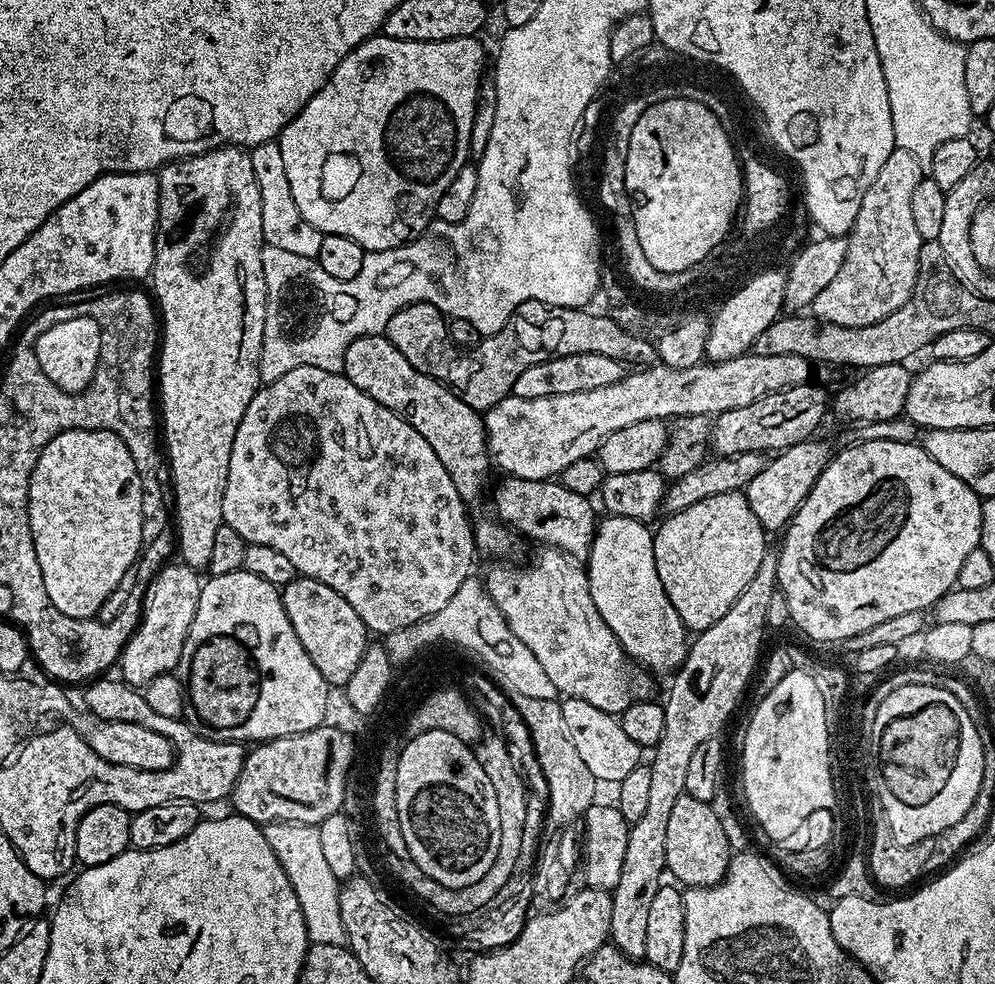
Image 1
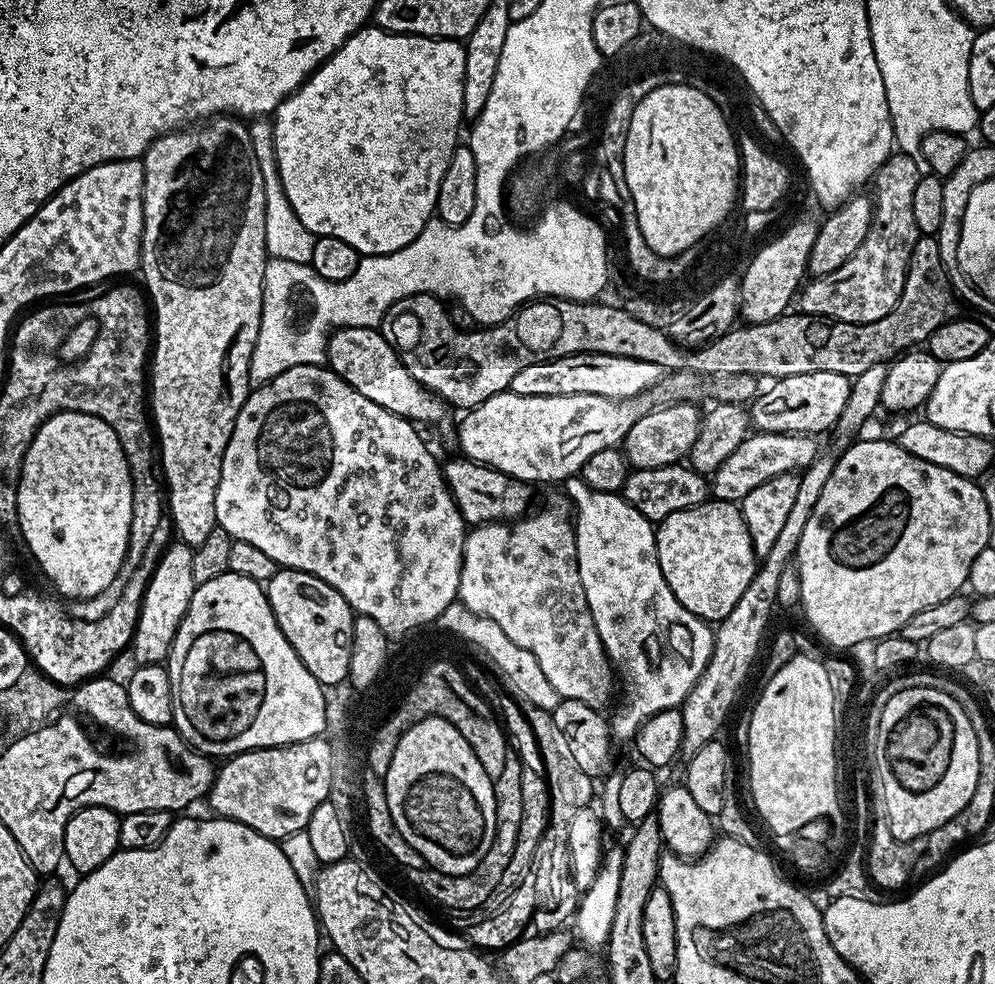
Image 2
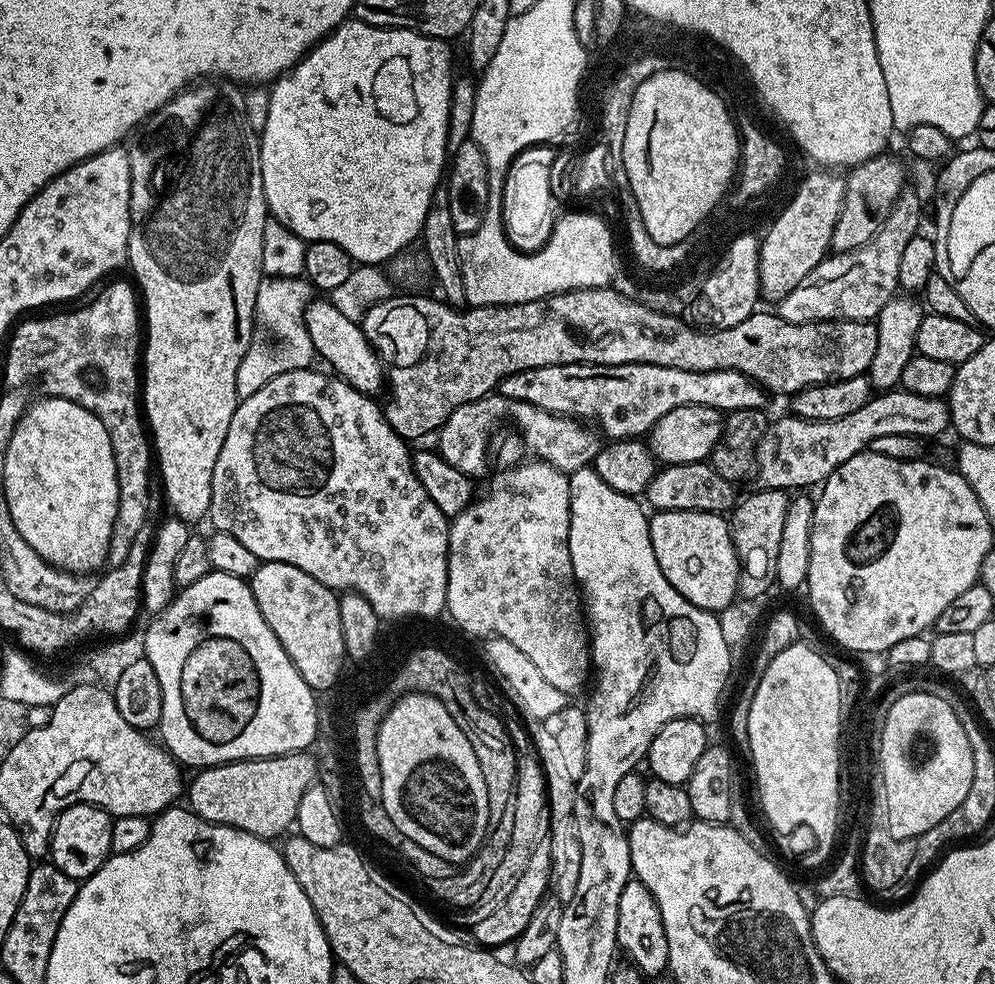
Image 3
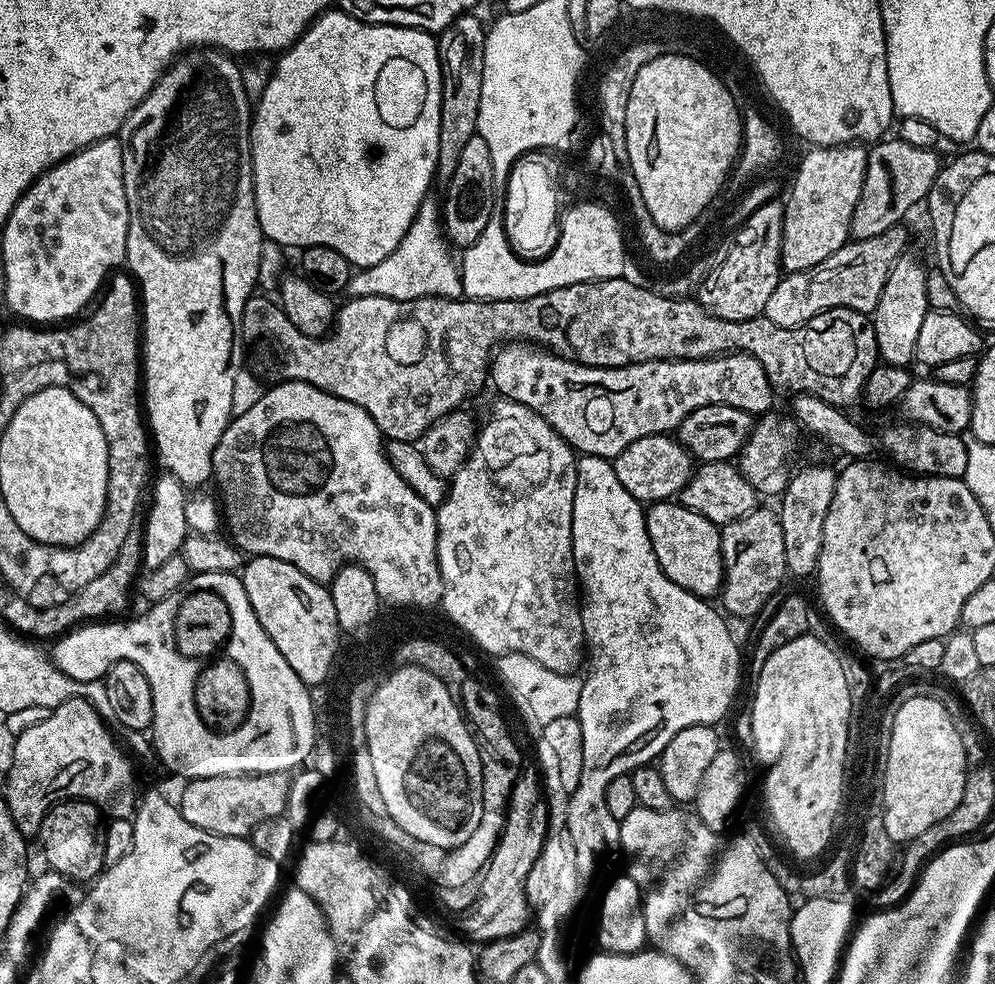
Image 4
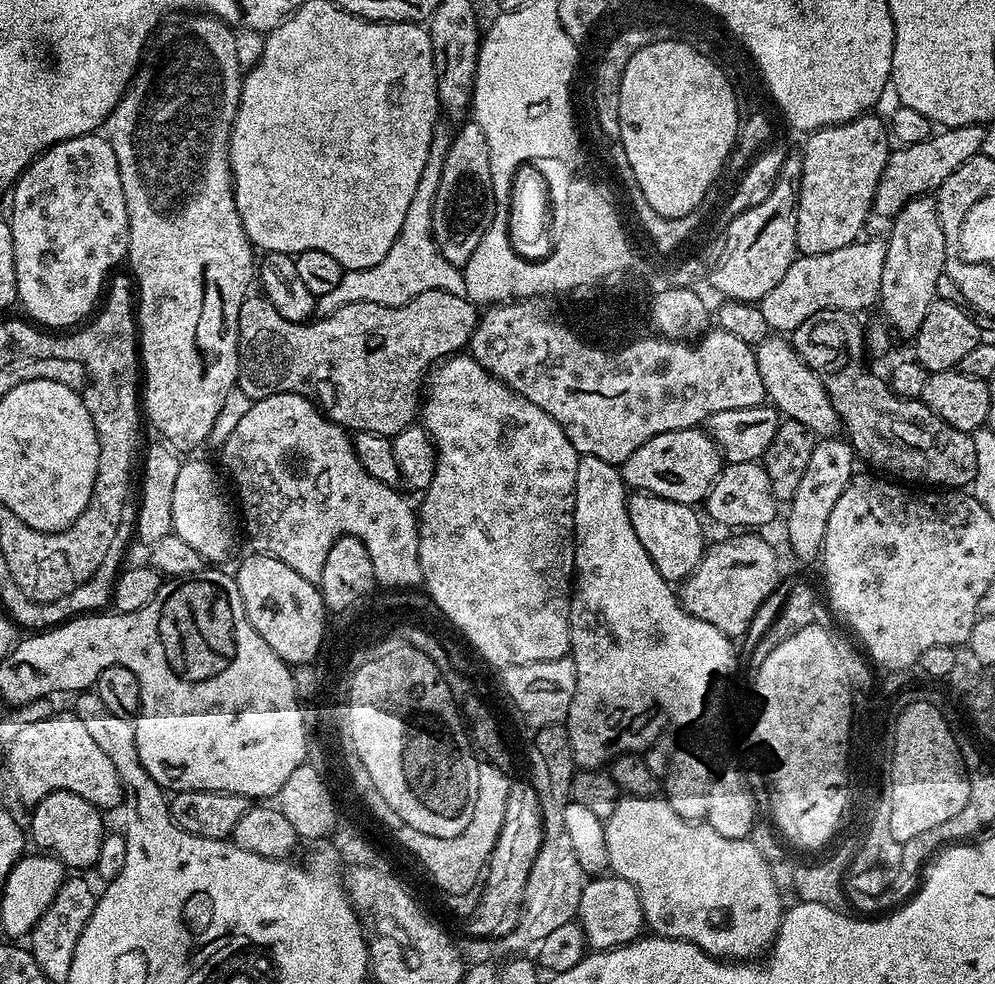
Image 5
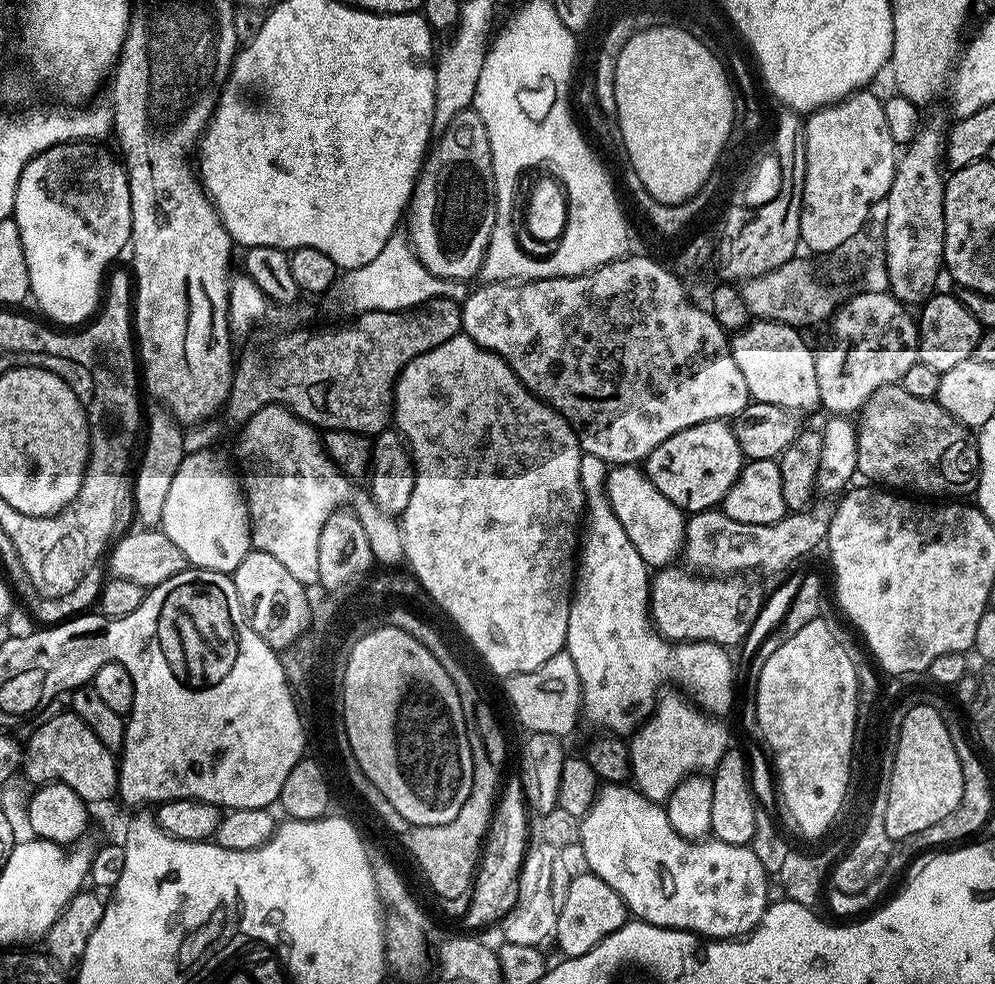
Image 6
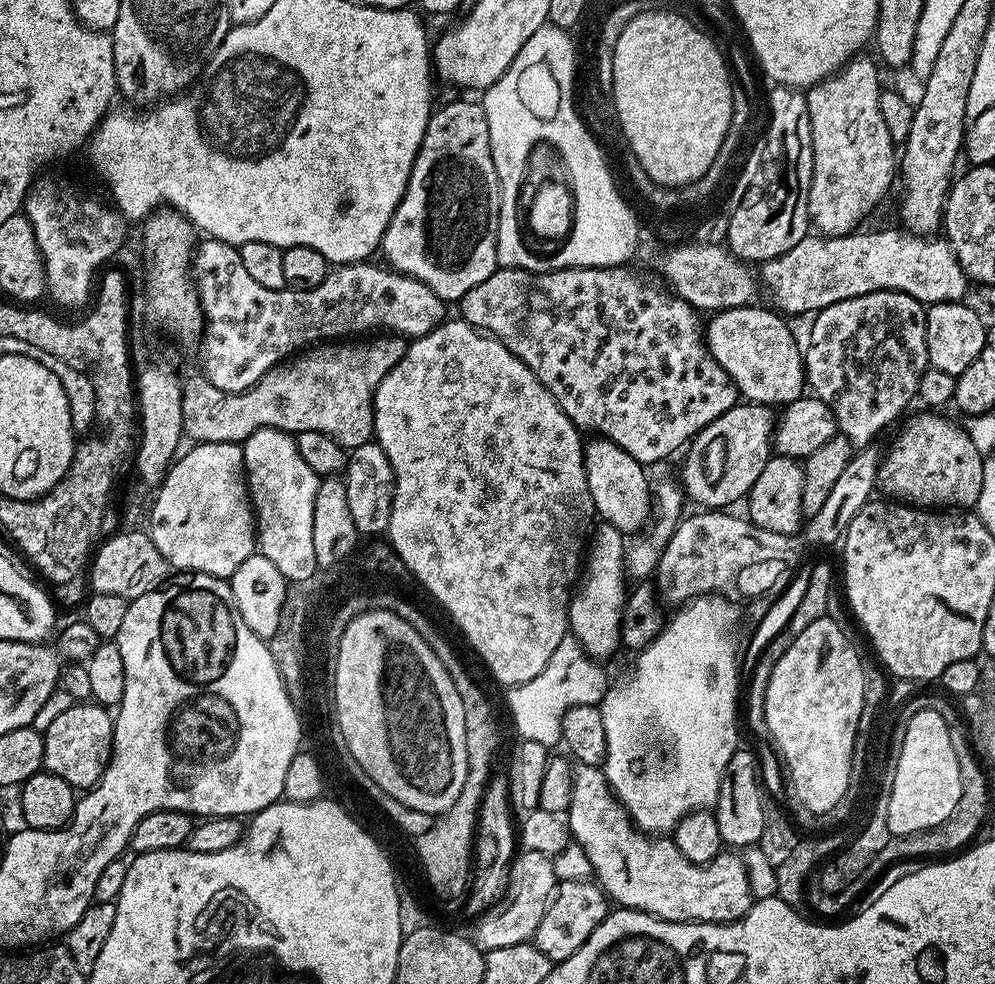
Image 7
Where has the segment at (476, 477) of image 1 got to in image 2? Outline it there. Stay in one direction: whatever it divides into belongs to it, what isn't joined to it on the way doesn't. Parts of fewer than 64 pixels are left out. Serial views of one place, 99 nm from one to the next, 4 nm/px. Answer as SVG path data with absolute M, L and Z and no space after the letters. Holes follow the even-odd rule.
M337 328L328 338L327 367L345 380L358 394L378 402L387 412L417 425L440 424L448 416L449 405L434 392L429 392L406 370L400 356L376 328Z

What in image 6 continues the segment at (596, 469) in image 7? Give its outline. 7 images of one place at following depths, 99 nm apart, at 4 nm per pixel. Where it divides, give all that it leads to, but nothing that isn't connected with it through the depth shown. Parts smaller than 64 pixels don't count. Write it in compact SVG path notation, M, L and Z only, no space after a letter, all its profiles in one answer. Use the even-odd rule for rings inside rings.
M634 464L609 467L605 494L618 522L622 522L622 530L626 530L630 542L634 542L634 550L642 554L649 569L667 568L675 561L672 560L675 556L677 559L683 553L686 513L674 506L674 502L670 502L670 498L666 498L666 494L662 494L662 490L654 486L654 482L650 482L643 467Z

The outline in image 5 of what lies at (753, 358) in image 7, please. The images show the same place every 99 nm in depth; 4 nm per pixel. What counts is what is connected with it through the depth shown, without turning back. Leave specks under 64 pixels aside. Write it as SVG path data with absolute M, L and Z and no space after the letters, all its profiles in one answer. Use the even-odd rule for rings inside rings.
M769 335L755 345L754 351L765 397L771 401L777 413L794 422L802 422L802 426L809 428L817 438L832 438L841 431L840 415L828 399L828 392L820 381L819 374L810 370L806 362L802 362L796 349L783 335Z

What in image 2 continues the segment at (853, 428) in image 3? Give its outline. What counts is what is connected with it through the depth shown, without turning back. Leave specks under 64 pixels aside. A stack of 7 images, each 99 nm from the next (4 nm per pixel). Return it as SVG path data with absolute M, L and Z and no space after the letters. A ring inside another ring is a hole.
M753 431L742 442L742 446L738 446L738 450L726 458L726 462L718 466L710 480L711 495L717 500L739 502L746 498L746 494L750 494L750 490L754 490L754 486L762 486L762 482L770 482L770 478L778 478L778 474L799 474L820 455L820 442L815 436Z

